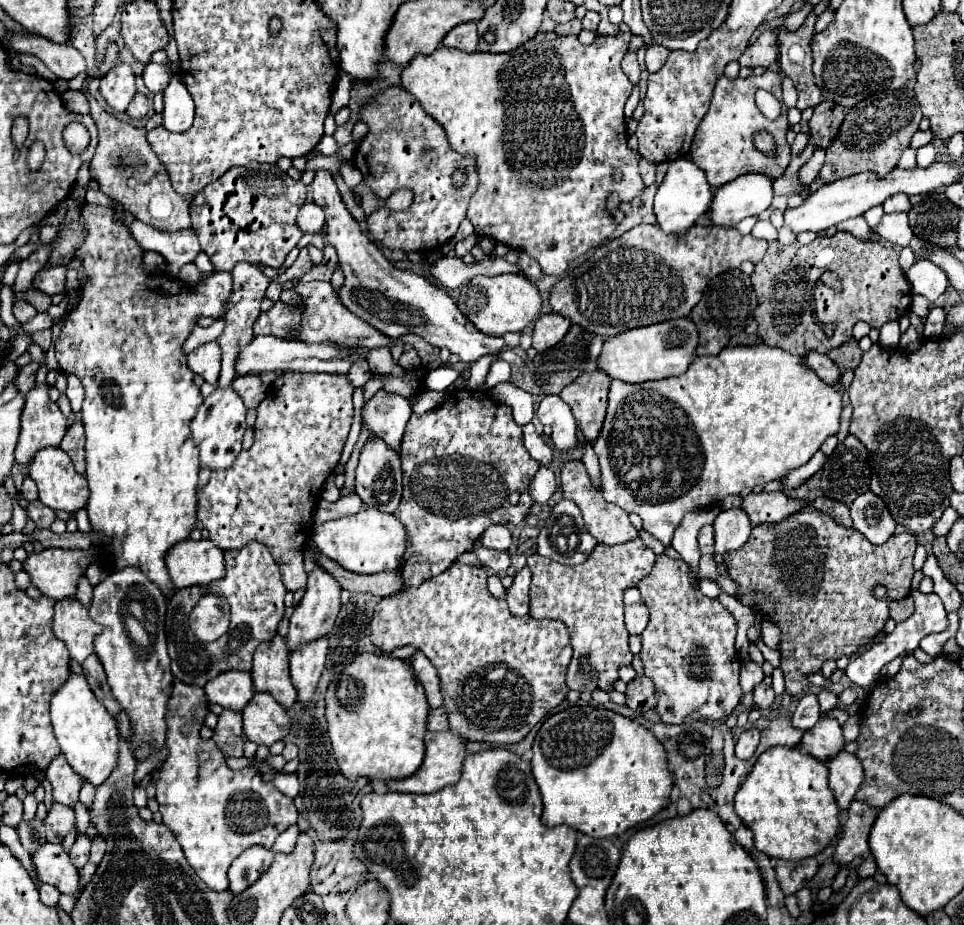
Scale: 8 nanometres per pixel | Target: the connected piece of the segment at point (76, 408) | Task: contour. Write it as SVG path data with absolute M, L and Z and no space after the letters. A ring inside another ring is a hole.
M67 375L67 397L69 397L69 401L71 401L71 409L73 409L73 413L79 413L81 411L81 403L84 400L84 389L81 389L81 381L77 379L77 377L73 377L73 375Z

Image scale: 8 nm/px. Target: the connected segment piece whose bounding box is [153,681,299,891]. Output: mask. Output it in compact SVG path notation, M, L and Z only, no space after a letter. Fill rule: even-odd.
M175 681L173 695L169 699L167 715L165 715L167 721L165 747L169 749L169 757L159 769L159 773L153 777L153 783L157 787L157 801L159 801L159 811L163 815L163 823L171 827L171 831L175 833L189 865L207 883L211 891L225 891L229 889L227 869L231 861L251 845L261 845L265 849L271 849L277 835L283 833L289 825L297 823L299 813L293 805L293 799L279 793L271 781L263 781L261 775L255 771L255 767L245 767L239 771L229 769L215 741L203 741L199 737L199 729L205 723L207 711L209 711L209 701L201 687Z

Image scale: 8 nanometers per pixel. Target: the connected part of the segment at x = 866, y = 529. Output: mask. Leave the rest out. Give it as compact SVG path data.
M863 493L849 505L849 509L853 527L863 533L873 545L883 545L883 541L887 541L895 533L897 523L875 493Z

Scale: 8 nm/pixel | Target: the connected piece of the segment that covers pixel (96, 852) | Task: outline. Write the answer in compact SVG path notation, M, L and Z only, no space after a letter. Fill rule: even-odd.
M95 835L93 837L93 849L91 849L91 863L101 863L101 859L103 859L103 855L105 855L105 837L101 837L101 835ZM99 841L99 843L97 843Z

